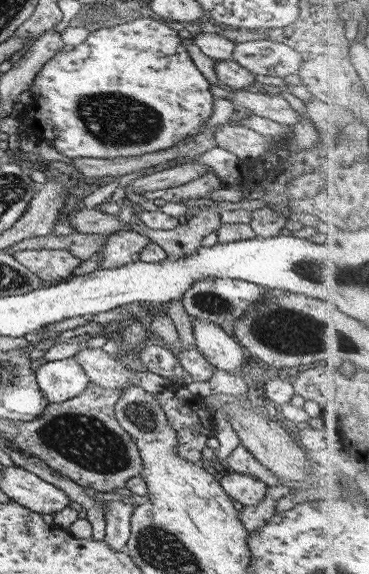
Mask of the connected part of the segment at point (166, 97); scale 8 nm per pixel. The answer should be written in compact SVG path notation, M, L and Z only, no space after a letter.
M151 18L90 29L83 42L72 50L56 51L34 76L28 86L32 101L21 114L23 132L44 140L70 159L139 156L184 142L209 118L214 99L209 92L210 85L189 59L185 45L186 41L175 30Z

